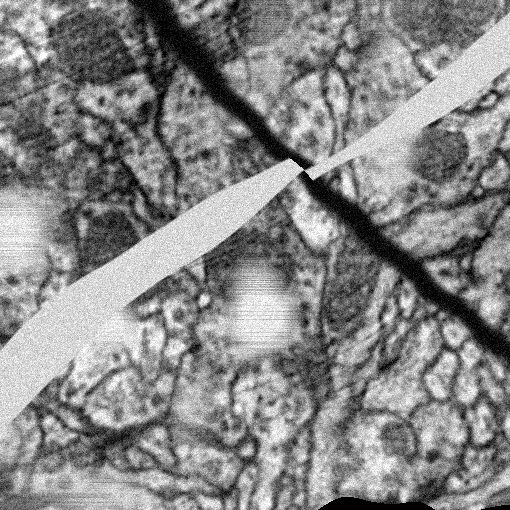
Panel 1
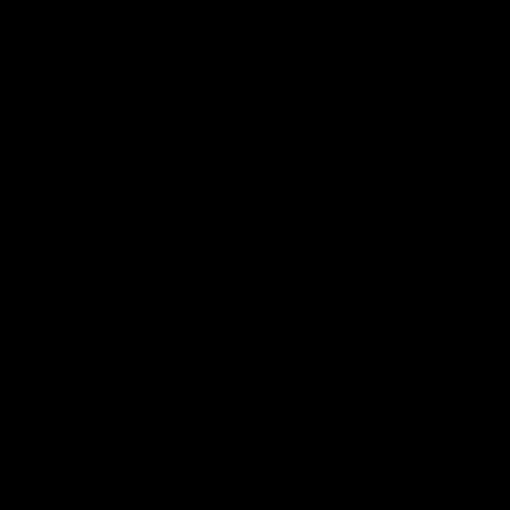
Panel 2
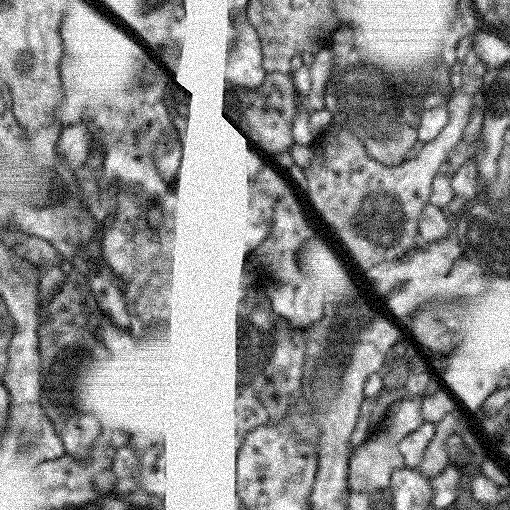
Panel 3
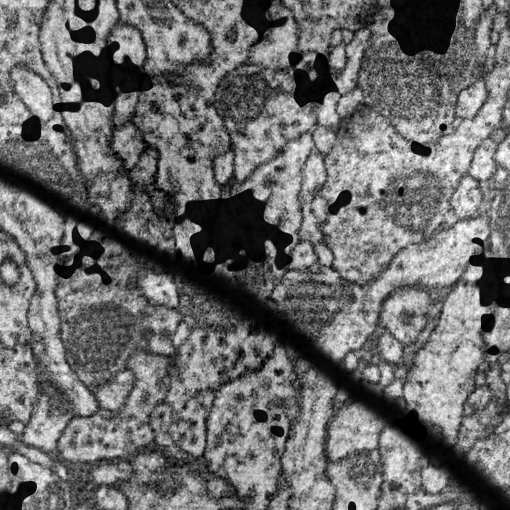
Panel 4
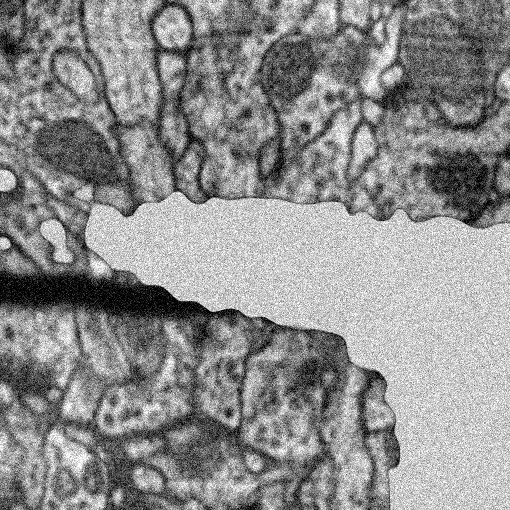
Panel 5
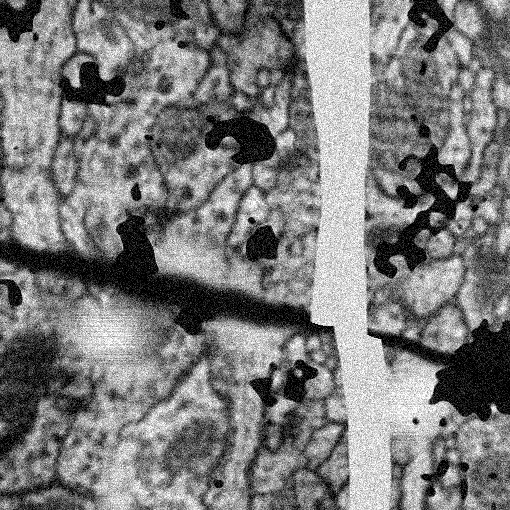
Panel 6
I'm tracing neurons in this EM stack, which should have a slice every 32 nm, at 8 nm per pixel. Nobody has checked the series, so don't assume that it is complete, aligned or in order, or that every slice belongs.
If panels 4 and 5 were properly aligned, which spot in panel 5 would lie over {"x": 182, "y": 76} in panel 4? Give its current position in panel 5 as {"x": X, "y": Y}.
{"x": 229, "y": 49}

